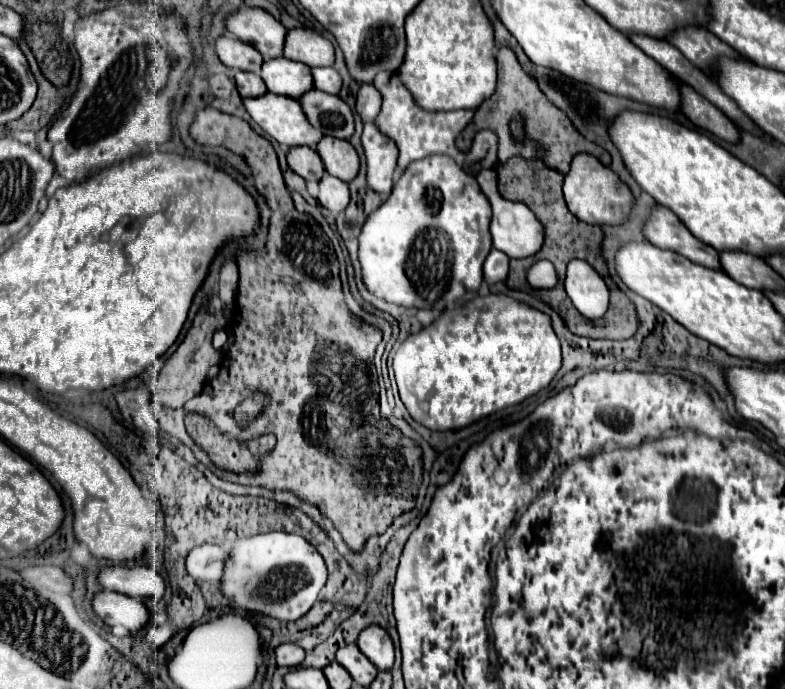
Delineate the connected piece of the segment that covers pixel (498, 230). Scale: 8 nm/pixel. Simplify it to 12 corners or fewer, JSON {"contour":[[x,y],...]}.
{"contour":[[495,168],[477,181],[492,204],[492,246],[510,258],[534,256],[544,226],[522,202],[497,190]]}

